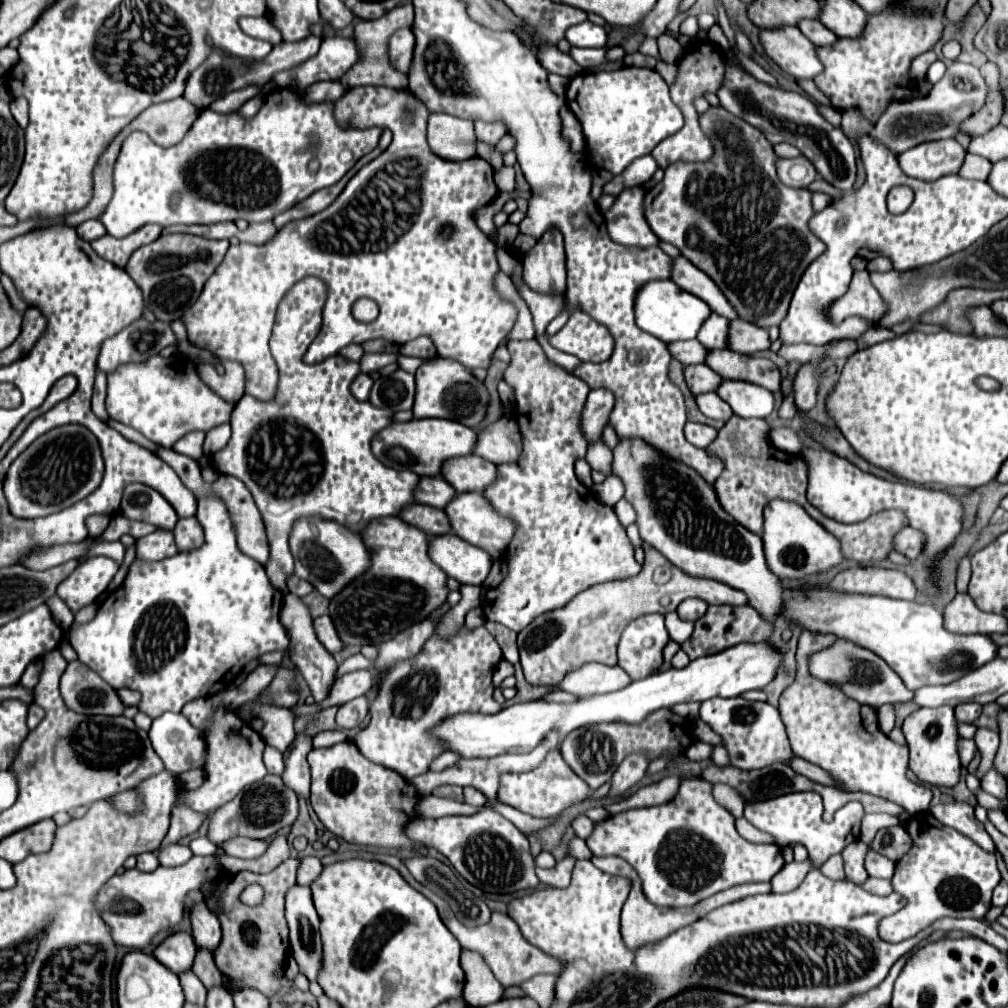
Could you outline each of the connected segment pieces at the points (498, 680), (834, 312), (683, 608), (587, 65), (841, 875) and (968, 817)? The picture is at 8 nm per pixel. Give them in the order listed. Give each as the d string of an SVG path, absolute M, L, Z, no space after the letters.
M502 659L493 671L493 685L498 688L505 678L514 675L514 673L514 666L505 659Z
M866 270L854 272L849 292L843 298L835 300L833 308L829 308L829 314L835 322L845 320L847 316L859 316L865 318L869 324L879 324L887 312L889 306L869 282L869 273Z
M687 598L679 604L677 608L677 614L683 618L683 620L697 620L705 614L707 610L707 602L701 600L701 598Z
M571 48L571 56L585 72L589 72L589 70L599 68L609 62L607 50L609 48Z
M835 854L827 860L827 878L831 880L847 880L845 870L843 870L843 856Z
M967 802L937 804L937 806L931 806L931 814L935 818L939 818L939 822L943 822L945 826L955 828L961 834L975 840L977 844L981 844L981 848L985 848L987 852L995 852L995 844L993 844L991 836L985 832L983 824L975 818L971 804L967 804Z

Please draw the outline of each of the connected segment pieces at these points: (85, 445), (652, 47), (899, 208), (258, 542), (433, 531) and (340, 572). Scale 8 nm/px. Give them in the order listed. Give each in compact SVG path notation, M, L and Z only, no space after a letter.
M57 426L47 434L39 436L25 452L11 464L3 492L9 502L9 512L19 518L39 518L89 496L103 478L103 456L95 434L83 426Z
M645 37L639 48L639 52L660 60L656 38Z
M895 186L887 196L887 208L891 214L903 214L913 202L913 190L909 186Z
M221 476L217 480L217 492L225 496L225 504L229 504L229 514L233 514L233 522L237 524L237 530L243 532L237 534L239 550L249 558L257 560L259 564L267 564L269 544L267 544L263 520L247 486L237 478Z
M417 504L417 508L409 508L409 512L405 512L405 516L401 518L409 524L415 524L429 536L441 536L451 532L451 524L449 518L445 516L445 510L429 508L425 504Z
M301 520L301 524L293 528L291 552L295 558L295 574L311 582L325 598L333 598L371 568L371 554L361 536L341 528L341 524L333 520Z

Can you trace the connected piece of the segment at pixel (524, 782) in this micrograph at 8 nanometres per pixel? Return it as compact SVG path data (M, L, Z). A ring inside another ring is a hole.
M555 748L551 750L545 760L529 770L529 772L505 772L501 774L501 786L497 792L497 798L503 804L509 804L525 814L537 816L537 818L549 818L549 816L557 816L561 814L565 808L585 800L591 794L589 784L585 784L585 780L581 780L571 768L569 764L563 760L561 750Z

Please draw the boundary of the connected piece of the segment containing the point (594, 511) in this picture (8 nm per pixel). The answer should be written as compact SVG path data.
M535 338L509 340L507 350L511 354L511 362L503 378L515 388L523 454L517 464L497 466L497 484L493 484L485 496L501 514L509 514L517 522L517 536L513 536L503 556L509 562L509 576L501 582L501 586L487 590L483 600L485 604L481 604L481 608L487 620L499 622L509 630L523 630L535 616L567 604L567 600L585 588L637 576L641 566L635 560L633 546L617 520L615 508L599 502L593 492L577 480L573 470L575 460L583 458L587 452L587 438L581 430L581 410L589 394L589 386L551 362Z

